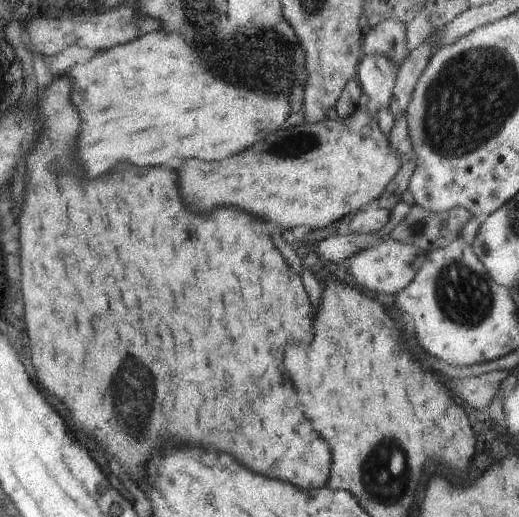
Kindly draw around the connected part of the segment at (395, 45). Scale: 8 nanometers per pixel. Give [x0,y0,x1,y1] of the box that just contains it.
[361,19,409,68]

